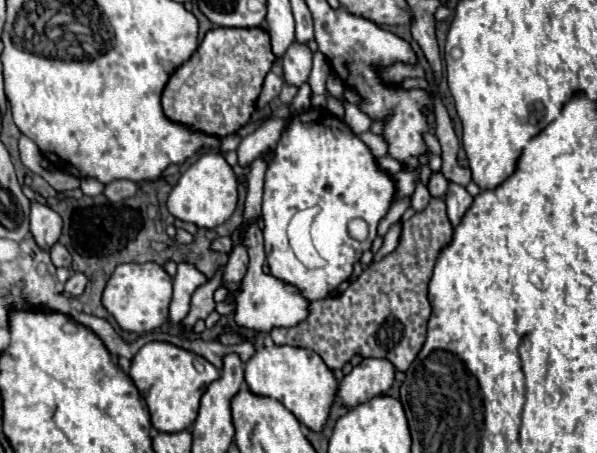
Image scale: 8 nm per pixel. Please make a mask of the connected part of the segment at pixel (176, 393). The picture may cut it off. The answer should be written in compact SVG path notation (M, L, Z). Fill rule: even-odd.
M148 342L132 358L130 378L148 404L152 426L158 432L180 432L188 430L194 424L200 398L206 392L206 388L220 378L220 370L214 368L202 356L196 356L174 344Z

